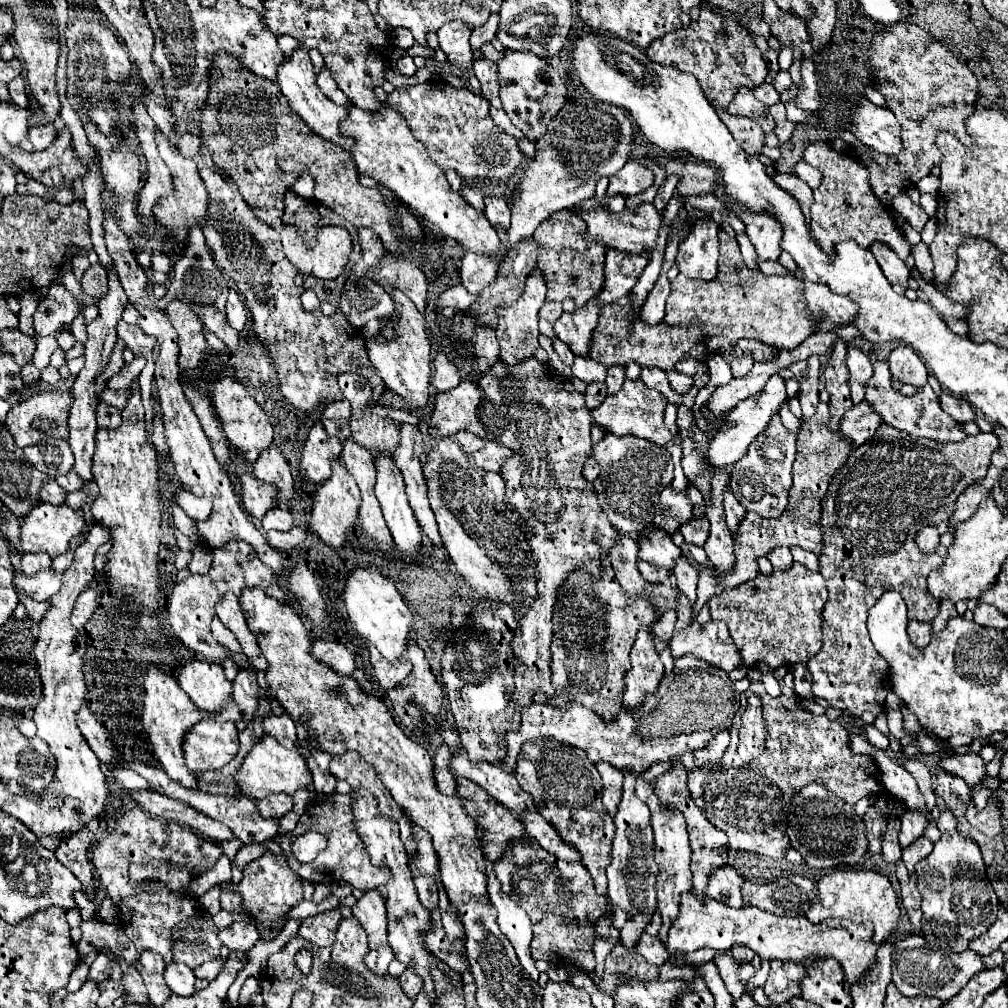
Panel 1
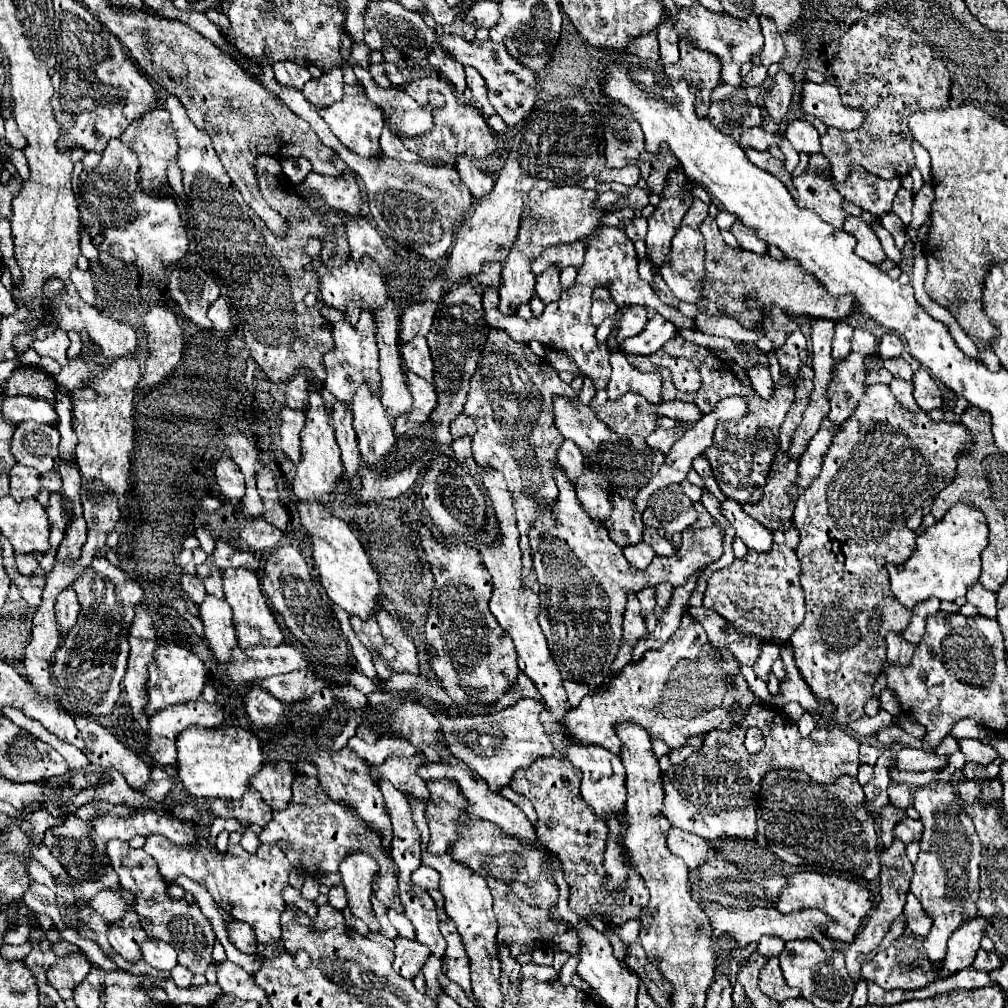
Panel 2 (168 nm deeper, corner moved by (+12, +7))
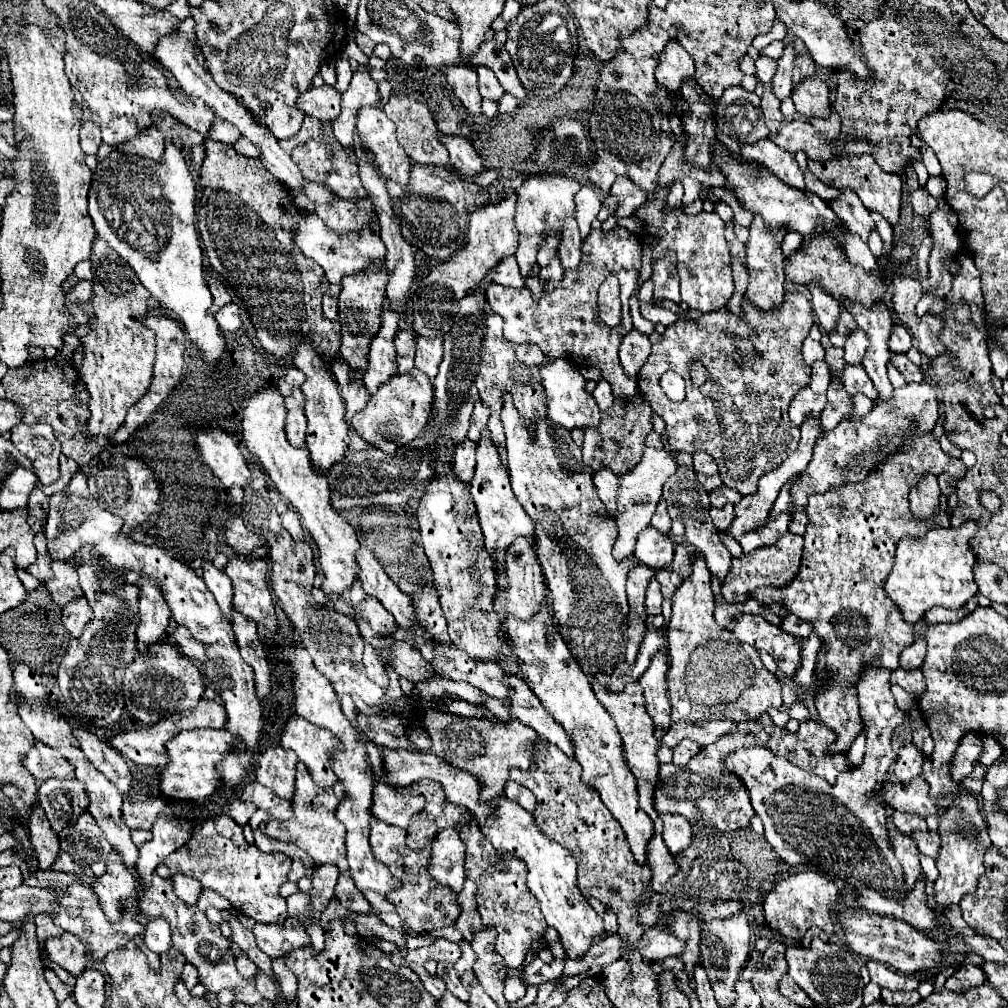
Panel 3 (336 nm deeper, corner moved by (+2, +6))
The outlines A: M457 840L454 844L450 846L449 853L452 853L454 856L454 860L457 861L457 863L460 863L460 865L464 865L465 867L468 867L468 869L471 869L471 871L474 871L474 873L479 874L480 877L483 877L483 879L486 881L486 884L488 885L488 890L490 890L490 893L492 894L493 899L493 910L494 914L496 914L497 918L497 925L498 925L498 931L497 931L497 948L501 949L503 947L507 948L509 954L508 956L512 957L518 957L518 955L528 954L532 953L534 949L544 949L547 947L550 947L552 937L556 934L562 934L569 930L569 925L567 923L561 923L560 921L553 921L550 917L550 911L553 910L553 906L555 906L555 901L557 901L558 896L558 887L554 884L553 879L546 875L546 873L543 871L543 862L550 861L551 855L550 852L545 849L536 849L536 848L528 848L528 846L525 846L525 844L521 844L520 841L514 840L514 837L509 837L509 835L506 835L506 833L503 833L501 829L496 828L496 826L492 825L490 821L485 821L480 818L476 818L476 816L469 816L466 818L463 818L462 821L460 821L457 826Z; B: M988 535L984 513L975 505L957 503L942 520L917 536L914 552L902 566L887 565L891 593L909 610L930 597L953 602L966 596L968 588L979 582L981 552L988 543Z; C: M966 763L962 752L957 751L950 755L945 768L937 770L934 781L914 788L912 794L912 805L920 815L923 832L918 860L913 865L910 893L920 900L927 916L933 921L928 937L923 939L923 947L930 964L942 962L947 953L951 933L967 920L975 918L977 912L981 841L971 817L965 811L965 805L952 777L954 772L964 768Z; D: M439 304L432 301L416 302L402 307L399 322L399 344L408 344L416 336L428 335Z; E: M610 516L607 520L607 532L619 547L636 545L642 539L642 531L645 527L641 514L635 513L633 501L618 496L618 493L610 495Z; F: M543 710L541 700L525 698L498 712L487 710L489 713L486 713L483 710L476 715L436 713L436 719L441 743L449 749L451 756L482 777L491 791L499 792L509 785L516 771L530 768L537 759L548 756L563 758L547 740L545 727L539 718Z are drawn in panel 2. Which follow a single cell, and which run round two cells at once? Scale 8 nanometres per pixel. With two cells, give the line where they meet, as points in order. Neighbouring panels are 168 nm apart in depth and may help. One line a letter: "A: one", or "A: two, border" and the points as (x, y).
A: one
B: one
C: one
D: one
E: one
F: one

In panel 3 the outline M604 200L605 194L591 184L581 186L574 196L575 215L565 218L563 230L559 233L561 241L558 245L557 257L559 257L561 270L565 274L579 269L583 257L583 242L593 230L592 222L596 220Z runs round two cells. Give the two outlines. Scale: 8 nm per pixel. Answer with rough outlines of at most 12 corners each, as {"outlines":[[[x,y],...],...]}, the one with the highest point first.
{"outlines":[[[584,185],[574,196],[582,243],[593,230],[605,194]],[[575,215],[565,218],[558,245],[561,270],[579,269],[583,243]]]}

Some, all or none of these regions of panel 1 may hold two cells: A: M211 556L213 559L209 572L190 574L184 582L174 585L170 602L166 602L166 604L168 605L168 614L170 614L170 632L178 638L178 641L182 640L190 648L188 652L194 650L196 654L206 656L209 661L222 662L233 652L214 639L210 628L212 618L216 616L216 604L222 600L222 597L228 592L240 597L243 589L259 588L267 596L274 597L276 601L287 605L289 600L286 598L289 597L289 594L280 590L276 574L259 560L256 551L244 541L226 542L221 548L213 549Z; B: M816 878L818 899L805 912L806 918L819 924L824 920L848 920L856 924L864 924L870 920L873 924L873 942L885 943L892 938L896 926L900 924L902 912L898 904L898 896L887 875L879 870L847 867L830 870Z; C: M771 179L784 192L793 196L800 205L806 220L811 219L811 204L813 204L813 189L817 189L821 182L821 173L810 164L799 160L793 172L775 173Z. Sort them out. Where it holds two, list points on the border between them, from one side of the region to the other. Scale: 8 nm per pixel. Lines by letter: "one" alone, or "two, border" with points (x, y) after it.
A: one
B: one
C: two, border (792, 172), (803, 181), (813, 188)

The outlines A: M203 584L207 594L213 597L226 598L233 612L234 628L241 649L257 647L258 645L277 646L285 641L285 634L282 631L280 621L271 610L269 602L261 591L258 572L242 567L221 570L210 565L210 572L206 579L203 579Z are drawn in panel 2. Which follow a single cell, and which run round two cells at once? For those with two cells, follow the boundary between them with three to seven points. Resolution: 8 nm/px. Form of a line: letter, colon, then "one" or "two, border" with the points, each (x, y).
A: two, border (221, 570), (220, 578), (224, 597)

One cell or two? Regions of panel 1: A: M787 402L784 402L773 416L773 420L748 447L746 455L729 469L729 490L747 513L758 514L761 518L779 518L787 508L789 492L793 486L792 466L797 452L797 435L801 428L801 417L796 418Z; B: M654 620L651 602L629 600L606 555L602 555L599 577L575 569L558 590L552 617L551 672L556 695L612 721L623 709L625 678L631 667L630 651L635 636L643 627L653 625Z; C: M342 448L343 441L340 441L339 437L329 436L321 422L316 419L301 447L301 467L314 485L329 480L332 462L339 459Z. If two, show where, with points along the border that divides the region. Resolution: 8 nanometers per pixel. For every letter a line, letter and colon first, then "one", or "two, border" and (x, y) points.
A: two, border (778, 413), (782, 424), (796, 436)
B: one
C: one

